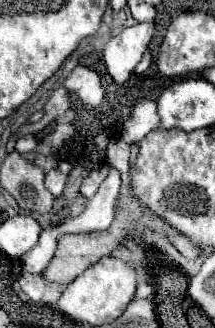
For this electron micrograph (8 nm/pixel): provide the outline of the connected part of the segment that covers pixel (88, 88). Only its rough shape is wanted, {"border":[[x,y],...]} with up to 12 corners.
{"border":[[77,65],[63,81],[91,109],[105,95],[99,75]]}

